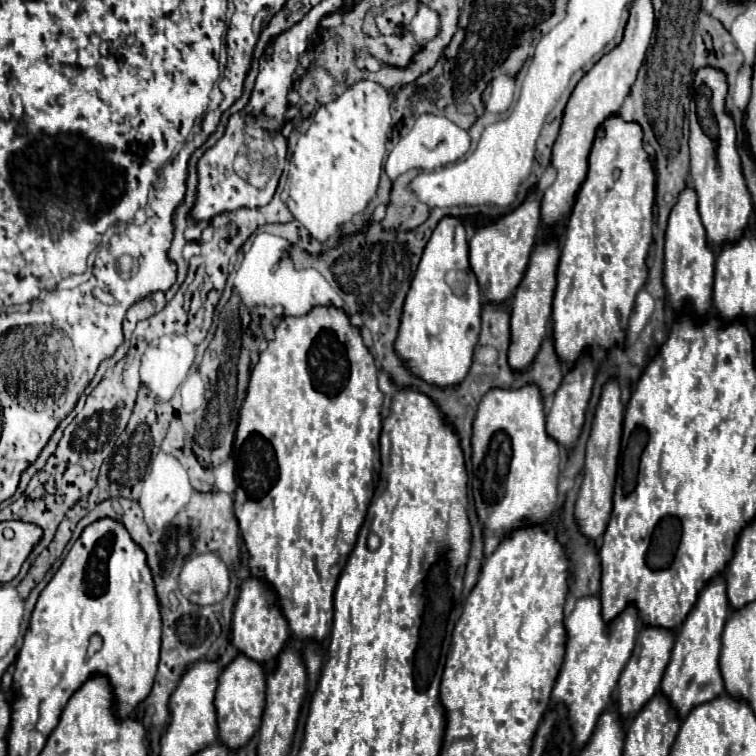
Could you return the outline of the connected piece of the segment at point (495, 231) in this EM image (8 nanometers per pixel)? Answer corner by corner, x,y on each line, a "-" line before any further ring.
531,191
517,209
513,209
511,213
499,217
489,225
479,225
475,229
469,241
469,261
473,273
477,275
479,287
483,289
485,301
505,303
513,295
513,289
519,285
527,269
533,245
539,237
539,225
541,225
541,203
539,195

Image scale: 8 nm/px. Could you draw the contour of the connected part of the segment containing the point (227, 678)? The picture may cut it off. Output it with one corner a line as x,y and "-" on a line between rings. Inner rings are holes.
239,653
221,673
219,687
215,695
217,723
219,723
219,741
227,743
233,751
243,747
261,725
265,709
265,667
247,655

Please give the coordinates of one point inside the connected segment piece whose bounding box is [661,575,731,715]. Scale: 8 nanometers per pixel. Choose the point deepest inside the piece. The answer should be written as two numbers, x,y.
692,677

